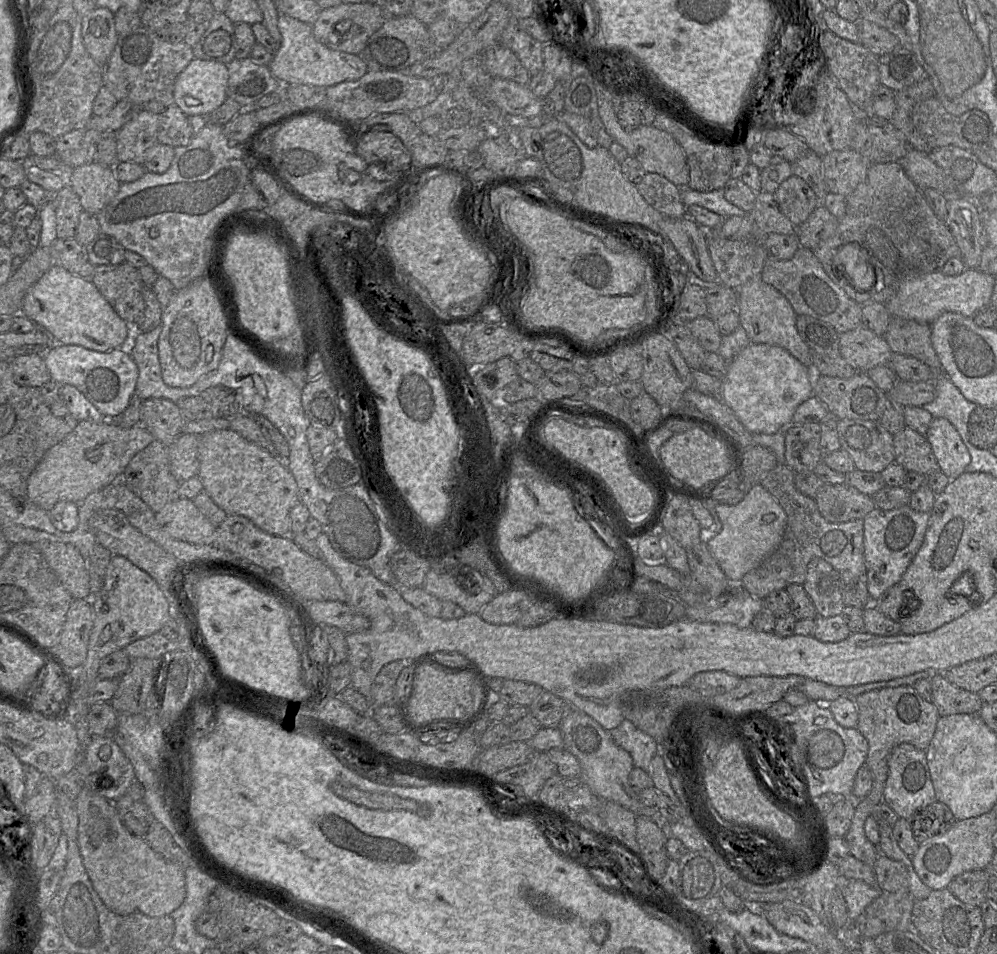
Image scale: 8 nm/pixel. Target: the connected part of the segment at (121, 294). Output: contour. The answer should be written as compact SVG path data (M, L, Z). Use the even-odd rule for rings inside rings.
M127 262L119 265L95 266L92 282L125 322L130 326L135 326L141 322L145 303L143 300L143 283L139 275L139 269Z

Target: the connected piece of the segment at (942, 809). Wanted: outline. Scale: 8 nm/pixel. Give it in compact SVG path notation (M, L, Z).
M938 800L917 809L907 820L913 838L919 845L943 834L956 821L951 809Z

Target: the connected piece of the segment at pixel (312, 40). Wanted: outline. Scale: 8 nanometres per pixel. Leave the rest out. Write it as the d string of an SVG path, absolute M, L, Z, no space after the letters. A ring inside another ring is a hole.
M279 14L281 42L268 65L271 74L283 85L302 84L329 87L344 81L355 81L368 71L359 55L330 49L316 40L311 24Z

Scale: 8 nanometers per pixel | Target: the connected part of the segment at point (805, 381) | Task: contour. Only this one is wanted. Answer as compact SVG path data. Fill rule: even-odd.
M750 343L730 362L720 379L720 399L753 434L774 434L787 427L797 407L814 392L813 373L787 350Z

